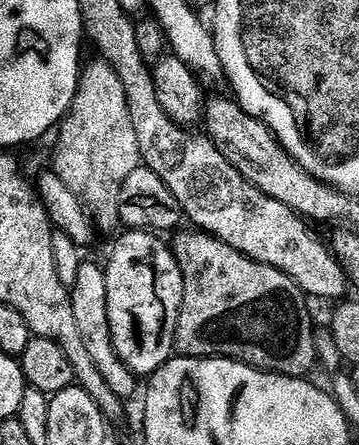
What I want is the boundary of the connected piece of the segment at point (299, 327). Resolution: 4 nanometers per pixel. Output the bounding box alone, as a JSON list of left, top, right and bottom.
[172,228,320,379]

